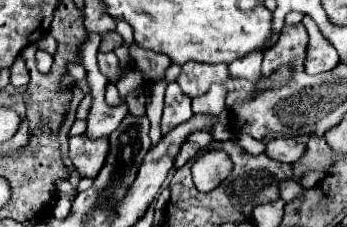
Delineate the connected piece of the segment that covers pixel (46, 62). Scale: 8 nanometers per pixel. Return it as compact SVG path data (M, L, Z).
M37 50L35 58L37 58L37 70L39 70L41 74L47 74L47 72L51 70L53 56L51 56L51 54L47 54L47 52L41 52L41 50Z

